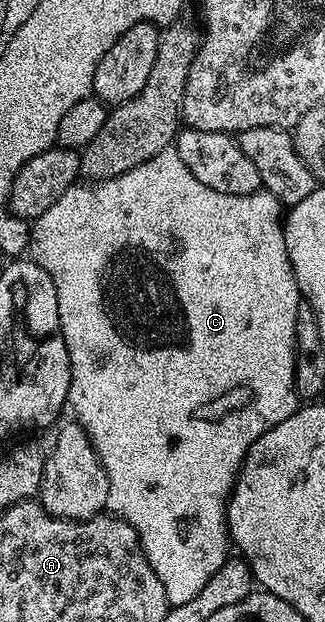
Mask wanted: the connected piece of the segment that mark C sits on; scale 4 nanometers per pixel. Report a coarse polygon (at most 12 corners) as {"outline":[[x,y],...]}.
{"outline":[[176,147],[32,221],[170,605],[299,407],[275,194]]}

